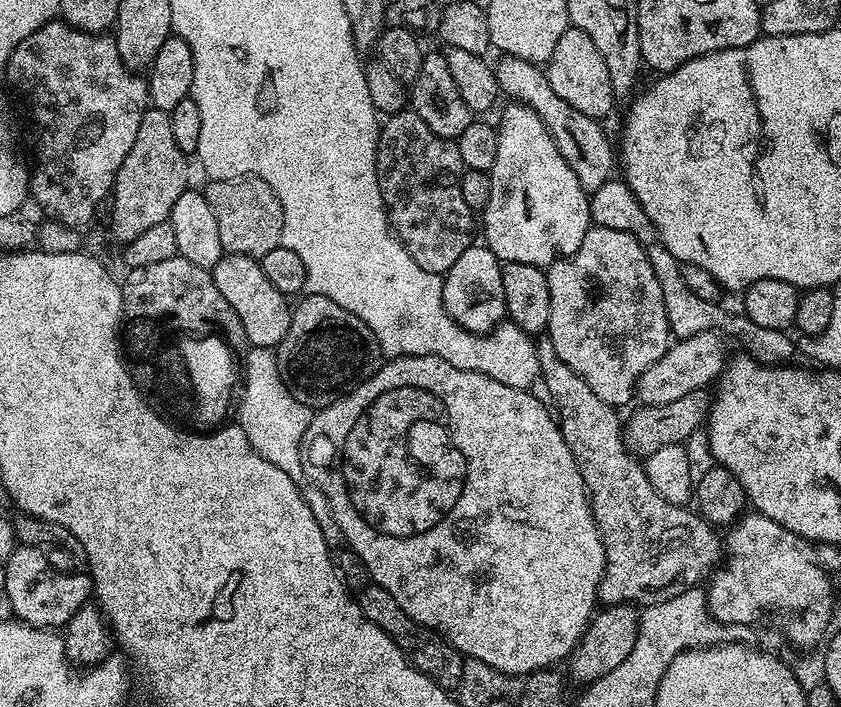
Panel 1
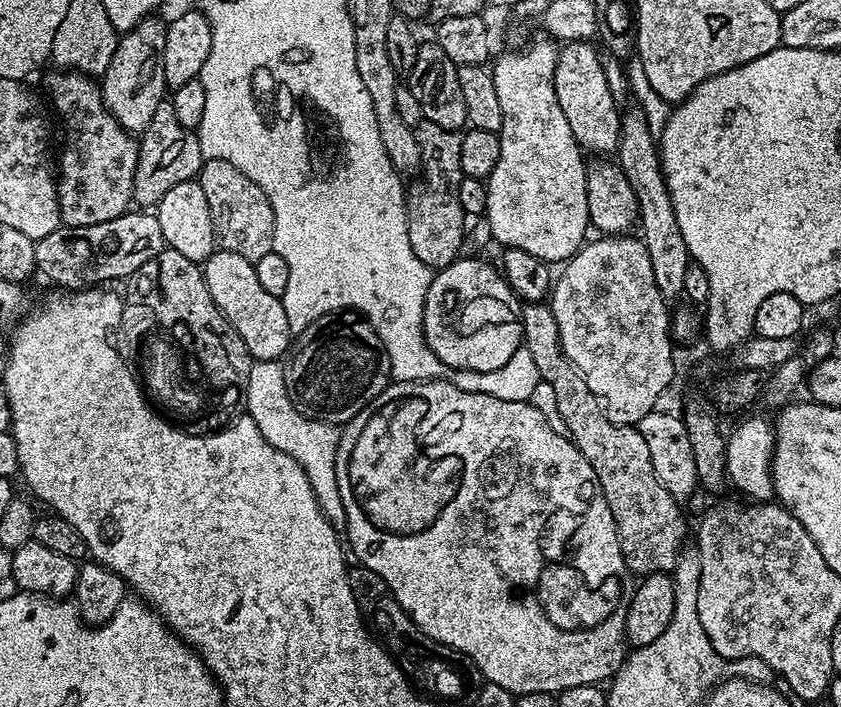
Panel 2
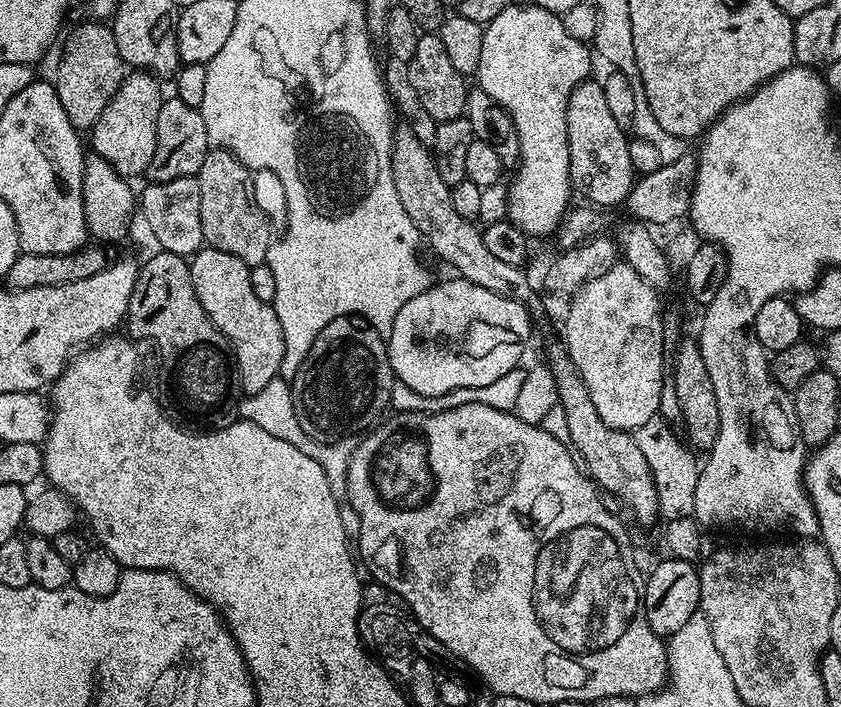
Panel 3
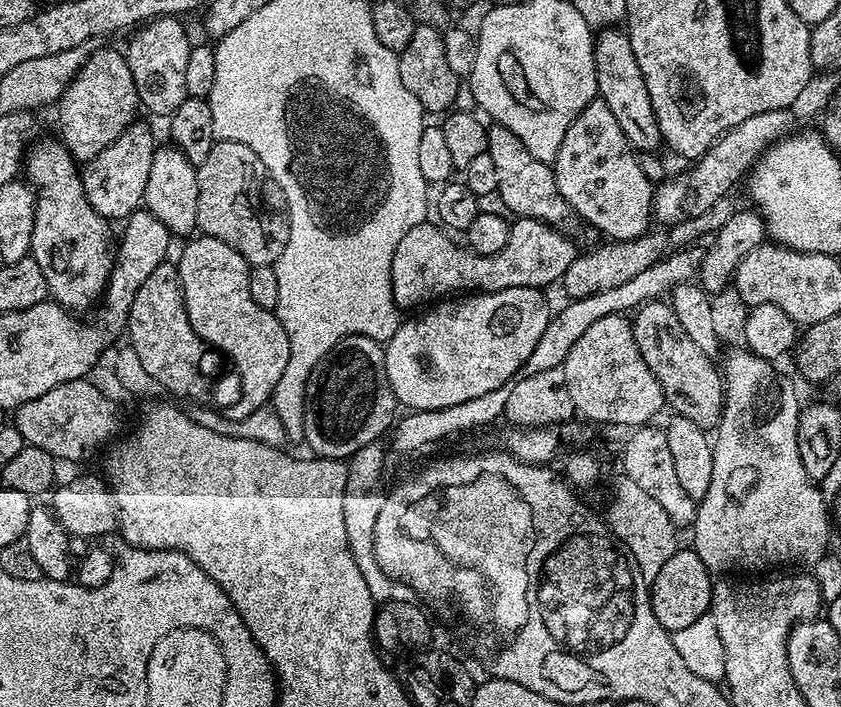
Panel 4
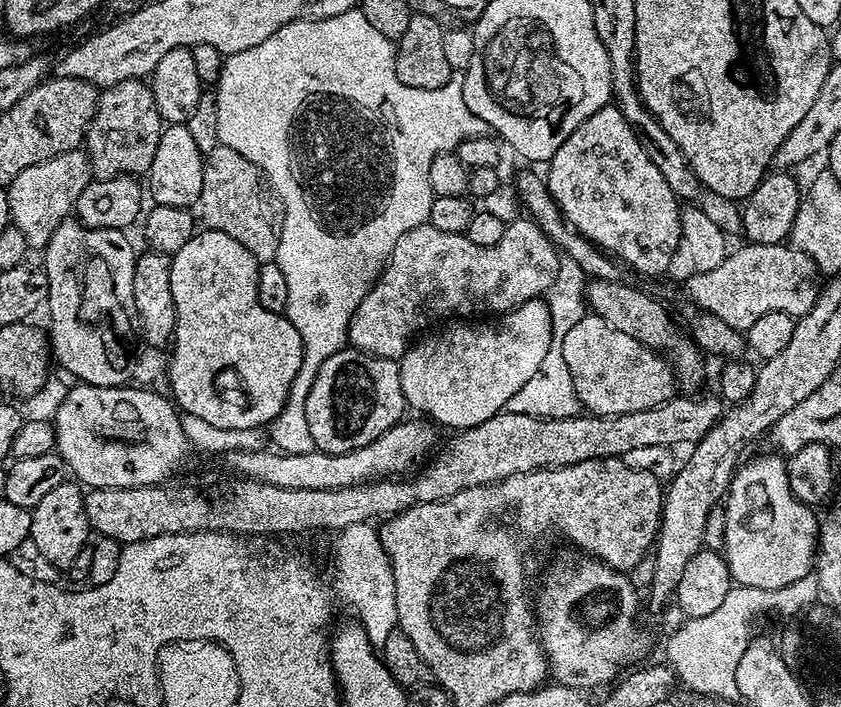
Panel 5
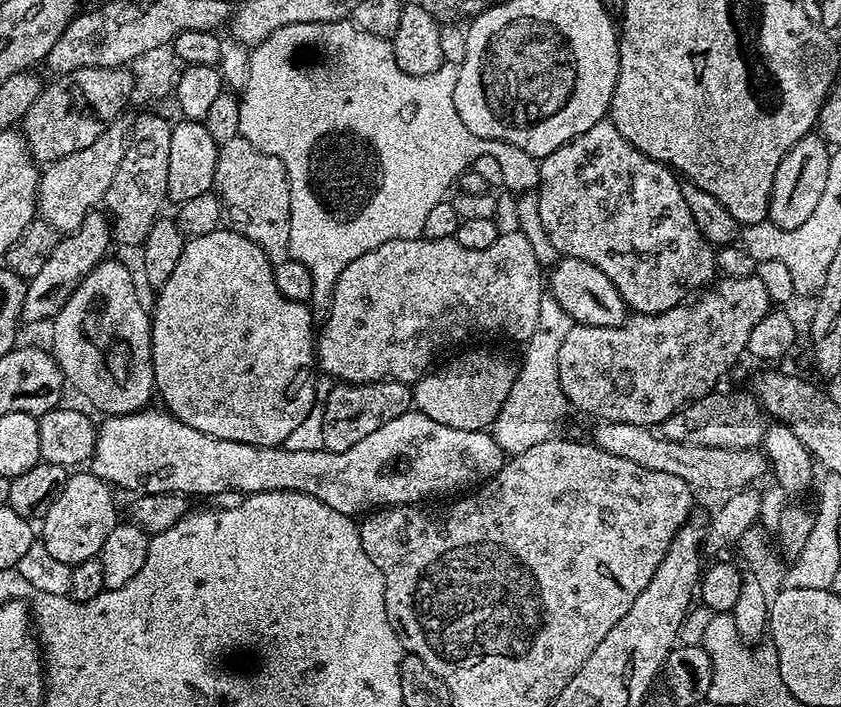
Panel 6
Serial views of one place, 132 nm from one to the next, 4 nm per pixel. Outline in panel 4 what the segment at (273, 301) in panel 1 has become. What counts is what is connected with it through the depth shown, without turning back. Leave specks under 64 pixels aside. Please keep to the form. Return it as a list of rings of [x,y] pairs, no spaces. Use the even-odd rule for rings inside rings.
[[[200,234],[192,239],[178,259],[186,314],[200,340],[232,359],[240,375],[240,397],[226,408],[226,415],[229,420],[241,420],[271,401],[274,386],[278,386],[286,362],[290,362],[290,338],[276,313],[262,310],[250,295],[248,260],[234,246],[226,246],[213,236]]]

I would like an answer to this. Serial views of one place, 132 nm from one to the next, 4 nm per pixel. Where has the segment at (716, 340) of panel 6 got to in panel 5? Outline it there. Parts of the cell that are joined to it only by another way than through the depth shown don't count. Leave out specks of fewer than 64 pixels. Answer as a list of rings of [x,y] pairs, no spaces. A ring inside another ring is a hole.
[[[744,242],[741,245],[737,252],[729,251],[725,260],[715,266],[714,270],[697,272],[692,276],[691,303],[695,304],[697,308],[711,310],[718,318],[722,318],[722,322],[741,330],[754,326],[754,322],[758,322],[758,318],[762,318],[762,314],[785,312],[794,318],[806,315],[810,306],[814,306],[816,296],[821,289],[821,285],[816,284],[816,276],[818,277],[816,263],[805,252],[798,251],[788,242],[783,244]],[[591,314],[583,316],[576,326],[571,327],[565,341],[562,342],[562,354],[569,366],[577,398],[589,413],[597,416],[617,416],[634,414],[634,410],[650,410],[671,400],[678,388],[672,365],[663,355],[653,352],[642,342],[630,338],[630,334],[622,334],[622,330],[614,330],[602,318]]]

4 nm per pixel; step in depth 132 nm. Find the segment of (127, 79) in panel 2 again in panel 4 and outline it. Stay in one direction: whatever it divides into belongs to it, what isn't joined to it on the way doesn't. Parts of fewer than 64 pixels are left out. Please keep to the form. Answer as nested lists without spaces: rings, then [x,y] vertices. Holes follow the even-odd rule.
[[[134,122],[102,154],[87,161],[88,172],[83,173],[84,189],[90,206],[109,222],[123,222],[144,203],[146,181],[150,179],[150,162],[158,147],[156,136],[141,122]]]

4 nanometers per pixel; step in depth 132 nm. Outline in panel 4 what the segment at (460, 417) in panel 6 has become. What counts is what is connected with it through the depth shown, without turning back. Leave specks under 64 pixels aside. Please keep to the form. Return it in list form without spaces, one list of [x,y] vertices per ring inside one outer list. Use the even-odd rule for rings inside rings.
[[[538,288],[460,294],[455,298],[441,299],[416,315],[420,314],[413,320],[405,319],[383,345],[386,378],[396,395],[396,403],[403,407],[405,404],[405,409],[413,412],[458,406],[460,402],[482,398],[482,394],[501,388],[513,379],[515,372],[533,353],[550,317],[547,300]]]

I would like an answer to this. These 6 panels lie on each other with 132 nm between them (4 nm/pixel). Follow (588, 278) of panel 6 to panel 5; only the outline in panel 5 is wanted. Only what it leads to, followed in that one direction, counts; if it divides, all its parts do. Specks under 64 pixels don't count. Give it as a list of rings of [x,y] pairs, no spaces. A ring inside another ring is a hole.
[[[589,279],[586,284],[586,303],[591,315],[602,318],[614,330],[630,334],[630,338],[642,342],[657,354],[666,354],[677,385],[685,393],[695,393],[699,389],[696,387],[704,380],[705,353],[697,348],[683,331],[680,333],[676,329],[671,314],[663,308],[665,305],[651,291],[648,292],[643,292],[640,288],[631,288],[624,280]]]

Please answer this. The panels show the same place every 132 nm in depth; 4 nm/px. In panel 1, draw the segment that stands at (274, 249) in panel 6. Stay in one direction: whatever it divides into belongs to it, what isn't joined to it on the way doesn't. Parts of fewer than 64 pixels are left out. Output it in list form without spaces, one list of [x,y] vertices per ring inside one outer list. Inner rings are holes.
[[[242,176],[238,180],[208,180],[205,185],[202,191],[206,202],[210,202],[210,210],[214,210],[225,253],[259,258],[281,247],[282,206],[266,182]]]

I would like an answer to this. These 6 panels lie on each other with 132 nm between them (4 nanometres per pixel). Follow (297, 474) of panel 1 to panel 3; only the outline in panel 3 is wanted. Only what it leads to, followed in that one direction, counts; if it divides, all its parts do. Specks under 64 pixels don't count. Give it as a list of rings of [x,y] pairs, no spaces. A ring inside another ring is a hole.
[[[279,378],[270,381],[263,390],[258,390],[258,394],[244,396],[238,404],[238,416],[241,420],[254,422],[254,426],[262,426],[262,430],[274,434],[274,438],[282,438],[282,442],[290,442],[290,446],[298,446],[298,450],[302,450],[302,454],[310,454],[310,458],[314,458],[314,462],[318,462],[318,466],[322,466],[322,470],[326,470],[326,482],[330,482],[330,490],[334,490],[334,498],[341,504],[342,530],[346,530],[346,534],[350,538],[359,537],[358,514],[348,503],[348,471],[357,441],[345,438],[319,444],[317,440],[310,438],[310,434],[306,434],[306,430],[302,430],[302,426],[298,423],[298,414],[294,414],[291,383]]]

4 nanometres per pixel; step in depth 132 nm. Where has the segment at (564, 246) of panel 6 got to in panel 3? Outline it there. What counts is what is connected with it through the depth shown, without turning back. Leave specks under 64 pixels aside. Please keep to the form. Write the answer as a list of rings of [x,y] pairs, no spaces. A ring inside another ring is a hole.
[[[595,79],[583,80],[570,94],[570,102],[566,106],[566,134],[570,146],[570,178],[572,187],[577,193],[585,196],[589,205],[600,210],[612,208],[615,204],[623,205],[631,194],[634,183],[634,171],[630,160],[628,143],[630,136],[627,131],[614,122],[603,93],[603,83],[594,82]]]

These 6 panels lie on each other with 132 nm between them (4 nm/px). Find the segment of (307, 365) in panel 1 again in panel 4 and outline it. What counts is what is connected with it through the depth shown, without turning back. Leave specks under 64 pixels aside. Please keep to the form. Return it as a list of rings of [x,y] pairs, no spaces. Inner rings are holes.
[[[365,336],[340,340],[338,346],[318,362],[308,379],[306,396],[308,409],[303,443],[309,444],[317,457],[326,460],[344,460],[363,448],[365,451],[393,427],[398,416],[396,395],[386,378],[381,341]]]

